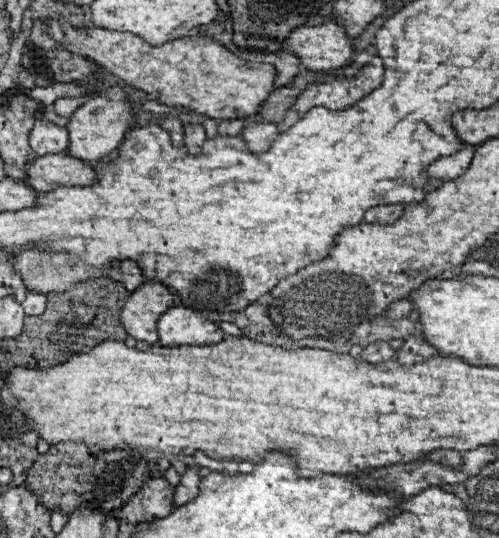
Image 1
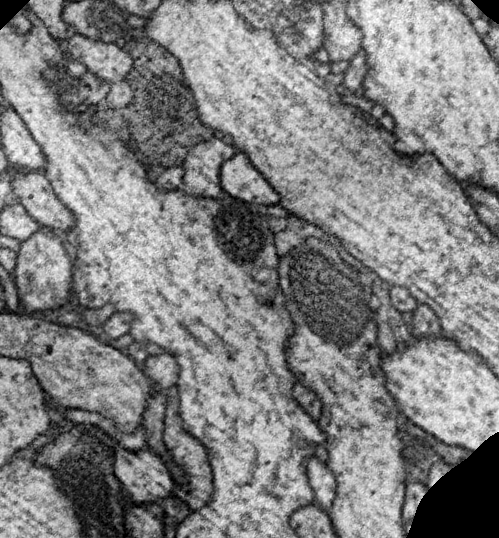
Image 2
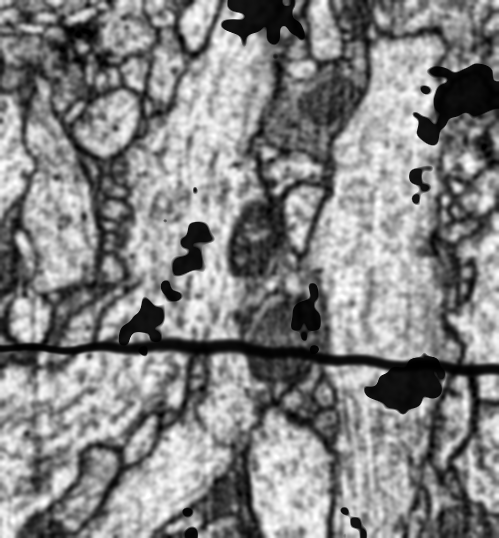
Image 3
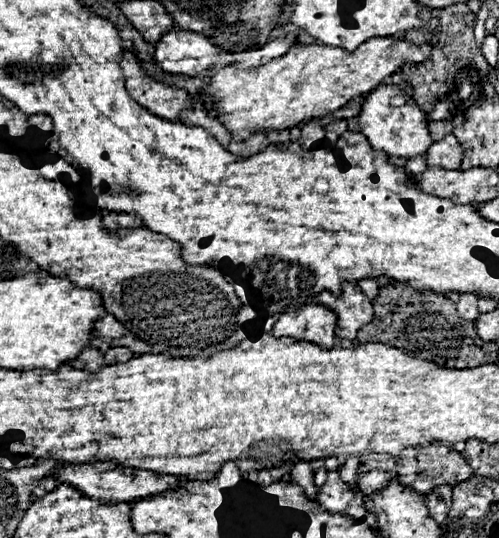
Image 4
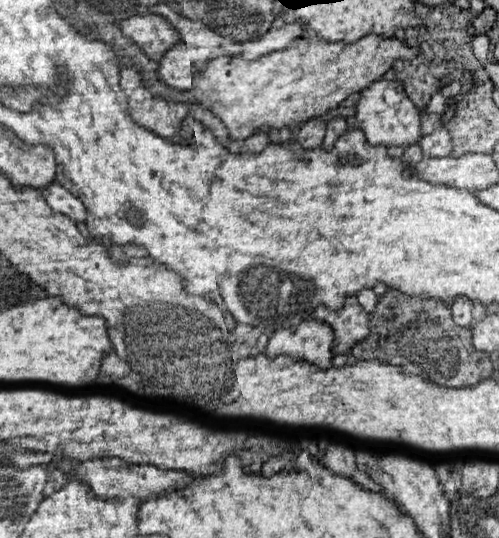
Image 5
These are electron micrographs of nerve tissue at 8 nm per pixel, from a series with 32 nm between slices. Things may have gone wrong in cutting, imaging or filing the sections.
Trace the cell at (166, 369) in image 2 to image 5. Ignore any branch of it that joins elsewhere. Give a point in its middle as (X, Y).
(259, 142)

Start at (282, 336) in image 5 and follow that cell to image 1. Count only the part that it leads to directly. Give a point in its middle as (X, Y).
(180, 325)

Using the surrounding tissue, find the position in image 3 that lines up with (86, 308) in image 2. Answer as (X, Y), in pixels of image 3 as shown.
(109, 176)

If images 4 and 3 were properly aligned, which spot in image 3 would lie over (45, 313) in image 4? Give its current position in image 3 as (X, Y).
(282, 456)

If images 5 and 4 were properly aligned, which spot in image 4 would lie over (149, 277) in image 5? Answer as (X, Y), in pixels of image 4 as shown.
(150, 248)

